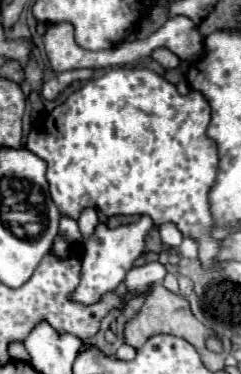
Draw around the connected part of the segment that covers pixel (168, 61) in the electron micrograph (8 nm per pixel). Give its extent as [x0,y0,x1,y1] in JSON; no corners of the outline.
[153,48,179,68]

